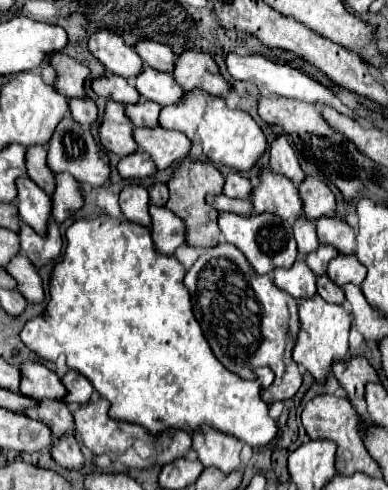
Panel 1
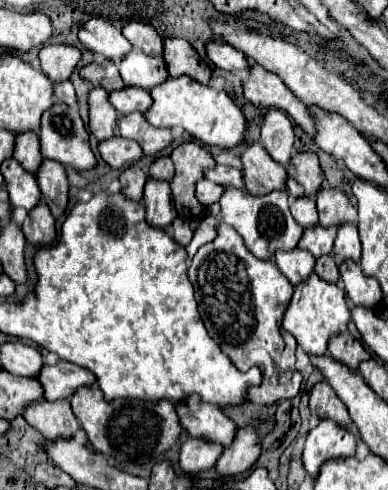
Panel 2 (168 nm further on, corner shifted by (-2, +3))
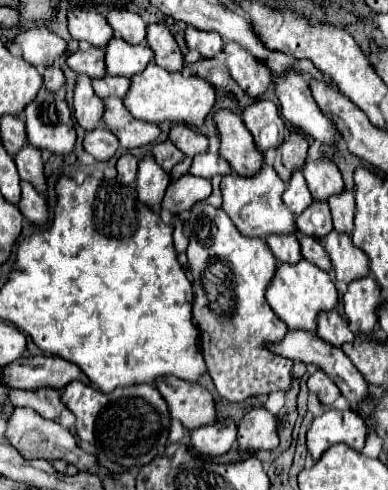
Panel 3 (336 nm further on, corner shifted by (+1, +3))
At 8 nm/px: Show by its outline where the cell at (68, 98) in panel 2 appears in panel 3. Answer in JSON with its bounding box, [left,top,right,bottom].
[43,64,65,92]

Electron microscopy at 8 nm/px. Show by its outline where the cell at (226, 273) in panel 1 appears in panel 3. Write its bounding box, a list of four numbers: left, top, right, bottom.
[187,202,293,402]

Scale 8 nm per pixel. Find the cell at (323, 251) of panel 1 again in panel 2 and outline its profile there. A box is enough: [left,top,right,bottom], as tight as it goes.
[300,226,336,258]

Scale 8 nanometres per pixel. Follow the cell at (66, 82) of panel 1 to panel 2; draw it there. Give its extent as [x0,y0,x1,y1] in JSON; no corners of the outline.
[40,44,80,80]

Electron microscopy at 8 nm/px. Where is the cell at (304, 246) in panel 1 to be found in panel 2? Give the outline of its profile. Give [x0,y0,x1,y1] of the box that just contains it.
[290,196,318,228]

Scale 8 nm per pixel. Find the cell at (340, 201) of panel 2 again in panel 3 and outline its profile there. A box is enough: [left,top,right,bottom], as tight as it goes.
[303,158,345,200]

